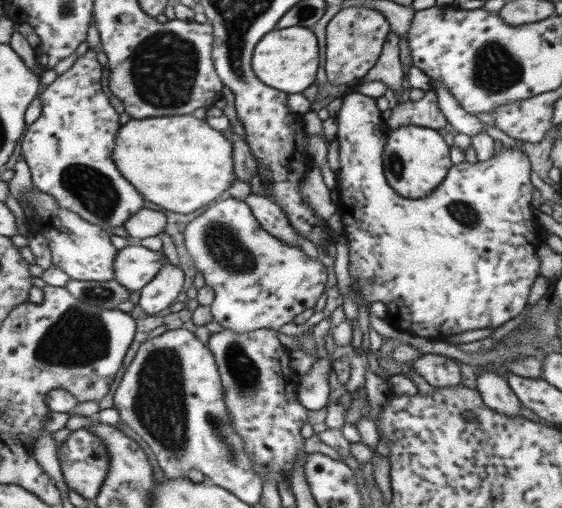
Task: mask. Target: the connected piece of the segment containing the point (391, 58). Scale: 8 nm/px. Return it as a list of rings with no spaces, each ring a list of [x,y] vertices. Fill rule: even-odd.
[[[388,32],[386,42],[383,44],[383,49],[376,64],[366,72],[364,78],[360,78],[359,82],[380,80],[392,88],[398,100],[401,101],[402,82],[404,80],[404,68],[400,61],[400,50],[398,48],[399,36],[392,32]]]

